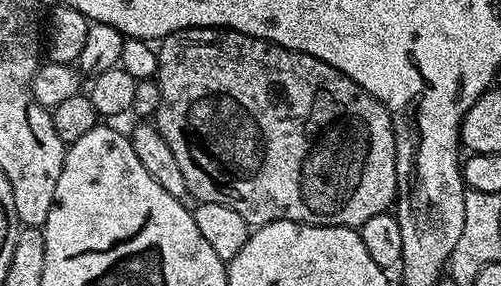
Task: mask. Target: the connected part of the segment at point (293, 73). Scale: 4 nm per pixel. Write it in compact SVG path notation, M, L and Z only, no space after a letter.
M194 26L191 30L177 30L160 39L156 47L159 84L159 108L155 115L157 131L167 140L175 161L187 180L188 197L197 202L223 204L239 212L250 227L265 226L268 222L303 222L306 226L352 226L361 228L364 222L372 223L385 209L394 205L397 196L397 157L395 156L395 132L387 108L371 92L359 88L355 80L343 76L339 68L331 68L315 56L283 48L255 36L247 36L238 30L226 30L211 26Z

